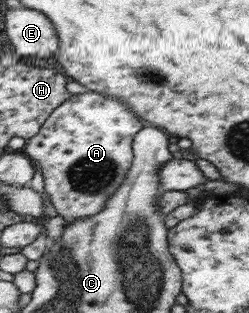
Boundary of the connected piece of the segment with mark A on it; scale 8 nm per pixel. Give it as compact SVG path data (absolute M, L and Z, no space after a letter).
M87 91L81 95L72 95L54 114L47 119L42 130L34 138L28 140L22 151L42 171L45 191L50 196L57 213L67 223L73 223L83 217L93 217L99 213L113 195L123 185L128 171L135 159L134 139L143 128L151 124L139 119L131 109L125 107L119 99L111 99L98 92Z

